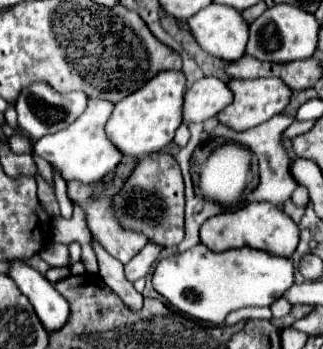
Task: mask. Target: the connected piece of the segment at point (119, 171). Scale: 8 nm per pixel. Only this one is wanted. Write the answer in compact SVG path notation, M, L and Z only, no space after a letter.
M124 156L122 162L116 166L114 170L114 178L112 178L112 184L108 188L104 188L104 178L98 180L96 184L76 184L74 182L68 182L68 198L78 204L84 214L86 214L86 224L92 232L92 238L110 254L114 256L116 260L120 260L122 264L128 264L128 260L132 260L148 242L148 238L142 234L142 232L128 232L128 230L122 230L116 216L112 216L112 196L116 196L116 192L120 192L120 184L124 184L124 180L132 174L134 166L136 166L138 158L134 156Z

